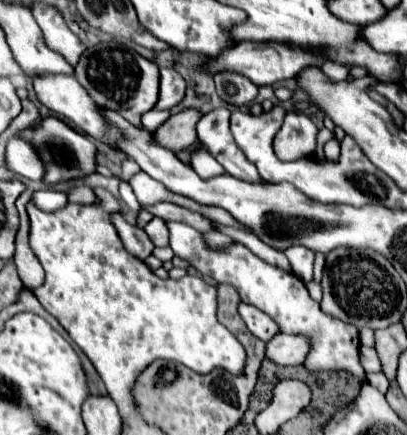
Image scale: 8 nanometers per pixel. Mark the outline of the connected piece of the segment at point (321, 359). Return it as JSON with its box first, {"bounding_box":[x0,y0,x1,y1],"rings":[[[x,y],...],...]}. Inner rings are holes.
{"bounding_box":[169,222,365,378],"rings":[[[169,222],[169,246],[175,252],[175,256],[191,262],[199,272],[211,276],[213,280],[227,282],[233,288],[237,288],[241,300],[245,304],[251,304],[259,310],[263,310],[267,316],[271,316],[285,334],[305,334],[311,338],[313,350],[309,352],[309,358],[305,360],[305,368],[311,372],[319,370],[345,370],[359,378],[365,376],[361,364],[359,364],[359,332],[355,326],[349,326],[347,322],[341,322],[337,318],[327,316],[321,312],[319,304],[309,298],[309,292],[305,290],[305,284],[291,272],[279,270],[259,256],[255,256],[249,248],[241,244],[229,246],[229,250],[209,250],[205,244],[201,232],[197,232],[193,226],[183,222]]]}

